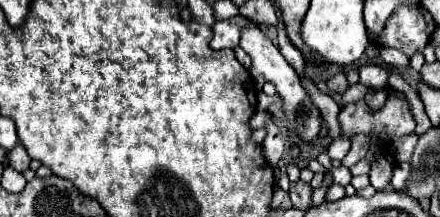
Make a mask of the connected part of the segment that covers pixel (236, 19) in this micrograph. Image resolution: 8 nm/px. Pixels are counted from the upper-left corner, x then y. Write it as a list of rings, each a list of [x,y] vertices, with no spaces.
[[[233,16],[231,20],[219,20],[213,24],[213,40],[211,48],[213,50],[223,50],[223,48],[237,48],[241,40],[241,30],[247,26],[259,26],[255,20],[245,18],[245,16]]]

